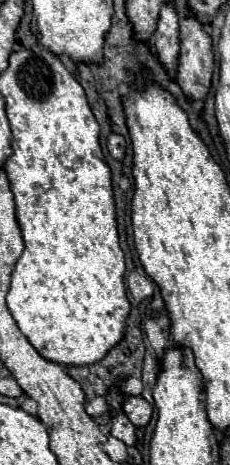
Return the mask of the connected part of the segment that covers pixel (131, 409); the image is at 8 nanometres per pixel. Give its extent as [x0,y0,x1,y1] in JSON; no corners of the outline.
[123,396,153,426]

